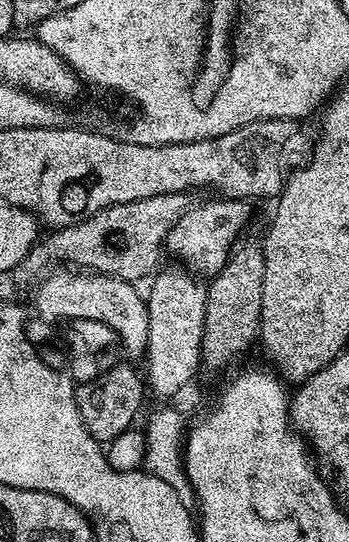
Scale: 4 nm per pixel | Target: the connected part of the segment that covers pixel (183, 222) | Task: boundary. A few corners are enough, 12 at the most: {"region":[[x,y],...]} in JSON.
{"region":[[248,202],[190,206],[164,250],[213,277],[249,223]]}

